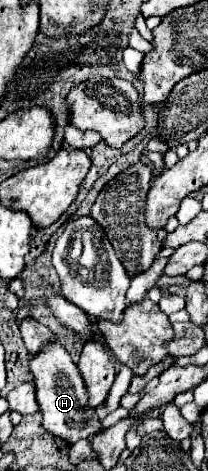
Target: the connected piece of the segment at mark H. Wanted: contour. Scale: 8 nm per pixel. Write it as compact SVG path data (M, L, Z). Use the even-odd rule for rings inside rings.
M51 340L41 346L41 350L29 360L29 372L35 378L37 402L47 432L63 438L65 442L77 442L79 438L91 438L101 430L101 422L95 418L95 410L87 408L85 386L81 382L77 364L71 360L69 352L59 344L59 340Z

